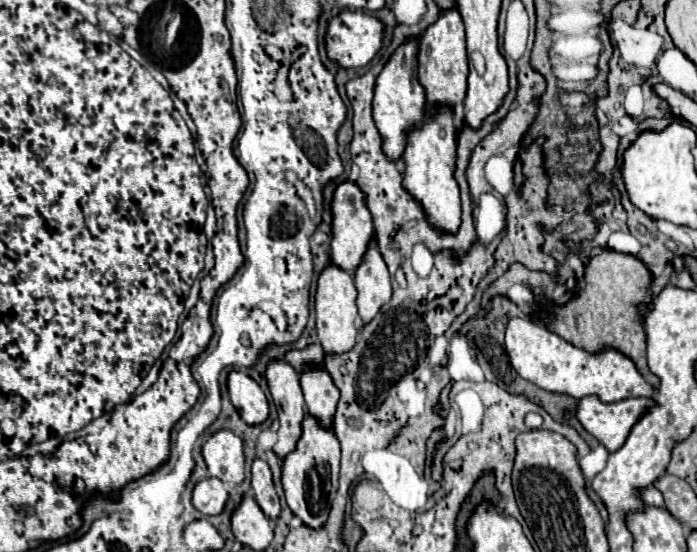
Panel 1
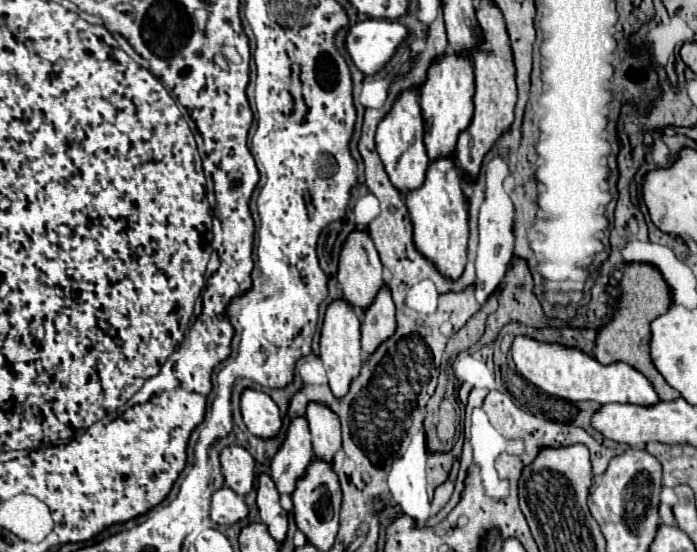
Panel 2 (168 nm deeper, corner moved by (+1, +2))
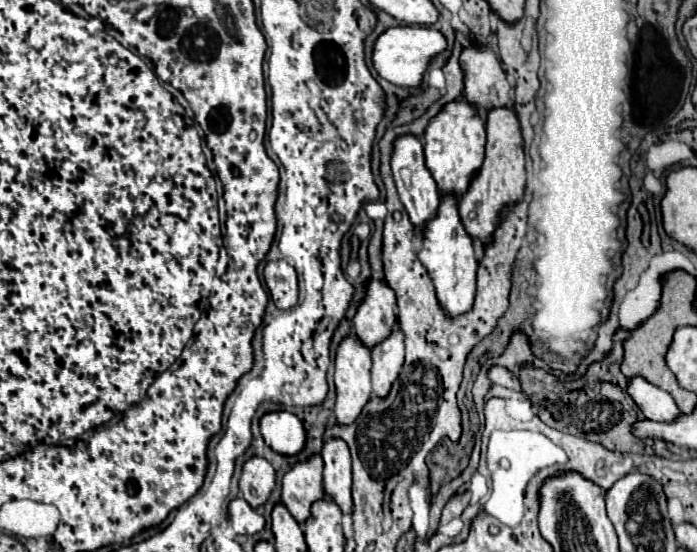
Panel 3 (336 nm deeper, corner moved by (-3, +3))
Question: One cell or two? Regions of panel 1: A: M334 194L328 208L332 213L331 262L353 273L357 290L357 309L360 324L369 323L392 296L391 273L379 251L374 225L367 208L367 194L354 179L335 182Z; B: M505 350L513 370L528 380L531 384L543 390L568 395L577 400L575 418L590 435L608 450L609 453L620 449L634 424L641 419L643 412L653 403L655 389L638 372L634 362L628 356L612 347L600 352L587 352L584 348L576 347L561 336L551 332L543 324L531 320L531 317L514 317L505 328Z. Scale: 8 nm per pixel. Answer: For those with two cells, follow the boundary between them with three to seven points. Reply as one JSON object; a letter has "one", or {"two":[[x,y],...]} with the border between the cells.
{"A":{"two":[[373,238],[369,241],[365,248],[364,256],[353,273]]},"B":{"two":[[582,398],[590,394],[602,402],[637,396],[651,398]]}}

